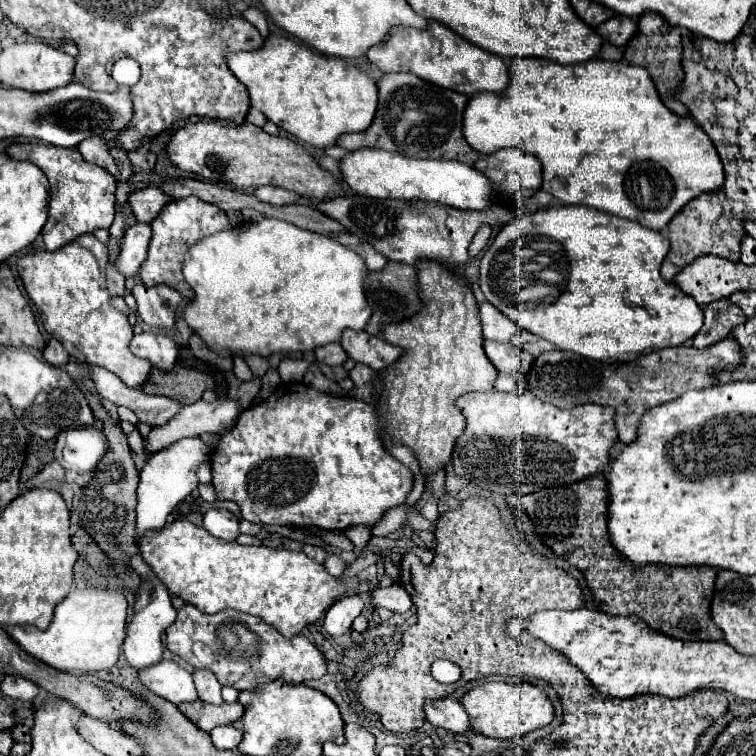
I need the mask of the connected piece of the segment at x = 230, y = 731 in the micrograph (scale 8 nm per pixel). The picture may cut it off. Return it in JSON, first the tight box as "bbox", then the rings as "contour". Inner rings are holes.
{"bbox":[210,725,242,749],"contour":[[[220,725],[210,731],[210,737],[218,749],[236,749],[242,741],[242,731],[232,725]]]}

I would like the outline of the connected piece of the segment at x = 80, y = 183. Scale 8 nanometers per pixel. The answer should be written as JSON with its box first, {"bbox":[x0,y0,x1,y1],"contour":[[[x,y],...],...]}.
{"bbox":[6,143,116,251],"contour":[[[12,143],[6,153],[14,159],[36,163],[50,181],[50,211],[42,237],[48,251],[74,241],[84,233],[96,229],[110,229],[114,219],[114,193],[116,179],[102,167],[86,163],[78,149],[62,149],[52,145],[30,145],[30,143]]]}

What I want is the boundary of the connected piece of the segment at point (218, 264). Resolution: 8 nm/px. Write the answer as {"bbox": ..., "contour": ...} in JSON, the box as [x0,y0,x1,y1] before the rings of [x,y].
{"bbox":[184,219,372,357],"contour":[[[262,219],[248,227],[238,225],[210,235],[188,249],[184,257],[184,279],[196,295],[184,307],[184,321],[222,357],[246,357],[246,353],[270,357],[278,351],[312,351],[320,345],[340,341],[346,327],[354,331],[366,327],[372,311],[362,291],[364,269],[366,265],[360,255],[328,235],[300,229],[282,219]]]}

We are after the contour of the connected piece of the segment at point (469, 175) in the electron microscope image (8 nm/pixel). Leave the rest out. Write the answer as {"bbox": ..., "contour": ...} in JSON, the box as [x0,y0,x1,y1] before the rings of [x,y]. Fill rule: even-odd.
{"bbox":[340,149,492,211],"contour":[[[356,149],[340,159],[340,173],[346,185],[366,197],[376,199],[420,199],[436,201],[464,211],[484,211],[490,207],[492,183],[476,169],[458,161],[434,161],[434,159],[414,159],[384,149]]]}

